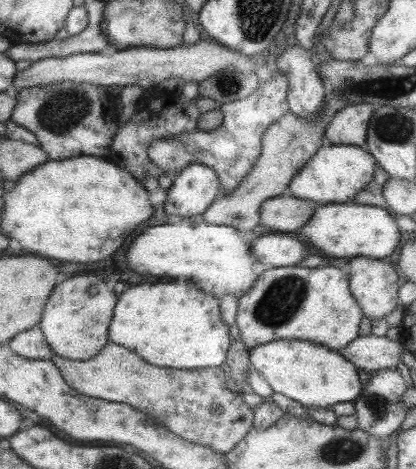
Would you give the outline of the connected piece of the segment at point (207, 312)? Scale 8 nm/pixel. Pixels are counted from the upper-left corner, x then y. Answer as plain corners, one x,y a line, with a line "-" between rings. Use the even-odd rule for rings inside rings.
180,280
178,283
142,283
128,287
118,295
114,315
108,327
110,342
126,347
139,355
146,363
158,367
181,370
218,367
225,360
230,340
229,328
220,319
219,300
196,287
196,283

